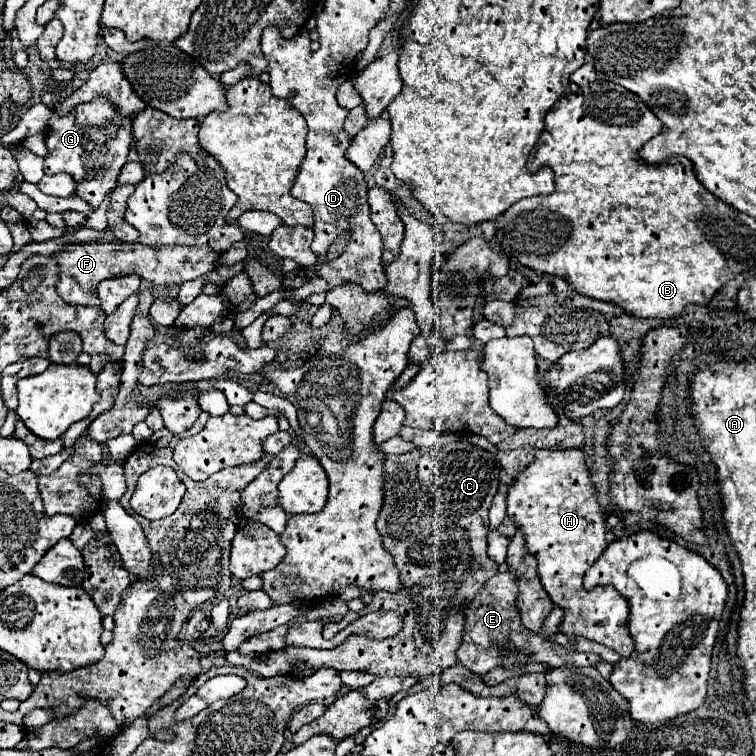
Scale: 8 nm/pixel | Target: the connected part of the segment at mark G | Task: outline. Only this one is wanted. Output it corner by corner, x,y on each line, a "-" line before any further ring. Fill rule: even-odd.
97,98
97,102
93,100
89,104
79,104
77,110
63,118
53,112
47,130
49,156
45,158
45,174
69,174
77,182
75,194
89,202
89,206
95,210
117,182
117,176
127,162
131,142
133,132
129,120
121,118
121,114
109,102
105,102
105,98

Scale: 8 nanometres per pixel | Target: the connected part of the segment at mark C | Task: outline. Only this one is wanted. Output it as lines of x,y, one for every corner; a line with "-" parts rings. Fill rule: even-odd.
451,442
451,444
443,444
443,446
437,446
437,454
441,454
441,462
437,462
437,466
385,466
385,478
383,478
383,492
385,492
385,502
381,506
381,512
379,512
379,518
377,518
377,532
381,534
381,540
385,544
385,550
393,556
393,562
399,570
399,578
401,578
401,584
403,588
399,592
375,592
373,594
373,602
369,606
365,606
359,616
365,616
373,610
395,610
397,614
403,616
403,630
395,636
395,638
387,638
387,640
369,640
369,638
349,638
345,644
341,644
339,648
333,648
333,650
313,650
313,648
301,648
301,646
285,646
283,650
277,650
277,652
265,652
265,654
241,654
237,650
233,652
227,652
225,654
225,660
233,666
243,666
247,670
251,670
253,674
261,676
261,678
273,678
273,676
279,676
279,674
291,674
295,666
301,666
301,664
307,664
309,668
321,668
321,666
329,666
333,670
363,670
363,672
369,672
373,676
415,676
419,680
427,678
427,676
433,676
433,674
441,674
443,670
451,668
457,664
457,648
461,644
461,638
463,638
463,626
465,626
465,616
461,614
463,612
463,604
467,604
479,590
481,586
497,574
497,564
487,556
487,532
489,532
489,508
491,508
491,502
493,502
493,496
497,494
497,488
499,488
499,476
501,476
501,468
499,468
499,462
495,460
495,454
475,446
475,444
469,444
469,442

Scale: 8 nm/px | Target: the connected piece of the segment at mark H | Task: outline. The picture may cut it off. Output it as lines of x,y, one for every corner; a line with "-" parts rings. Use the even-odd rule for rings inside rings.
579,448
537,450
535,460
517,474
507,490
507,516
523,532
527,552
537,558
537,574
545,592
564,612
561,632
595,640
621,656
629,656
633,640
625,626
627,600
615,588
601,588
599,592
585,592
583,588
583,576
605,550
609,534
583,452

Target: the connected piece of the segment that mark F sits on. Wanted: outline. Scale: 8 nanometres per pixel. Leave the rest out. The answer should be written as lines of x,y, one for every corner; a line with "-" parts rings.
105,242
105,244
67,244
63,250
55,252
55,262
59,266
57,294
73,304
99,306
99,300
93,296
95,286
105,278
121,278
137,274
143,280
149,280
157,286
179,286
183,282
195,280
211,272
221,254
209,248
187,248
187,246
145,246
145,244
123,244
123,242

